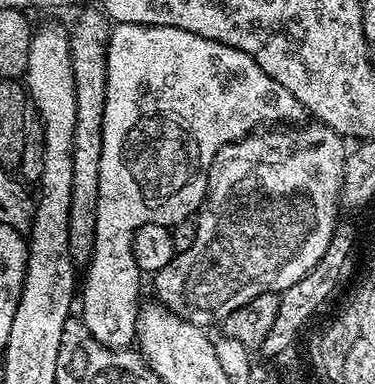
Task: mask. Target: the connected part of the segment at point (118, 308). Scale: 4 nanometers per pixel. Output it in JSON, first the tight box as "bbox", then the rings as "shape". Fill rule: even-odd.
{"bbox":[79,23,306,349],"shape":[[[123,23],[122,25],[114,24],[109,30],[109,47],[105,51],[105,62],[107,63],[107,99],[103,103],[103,155],[99,159],[99,195],[97,205],[97,218],[95,219],[94,245],[92,247],[92,256],[89,258],[87,268],[85,270],[85,286],[79,289],[79,309],[81,305],[80,320],[85,322],[87,331],[91,331],[91,335],[99,343],[103,343],[109,349],[128,349],[137,340],[137,311],[139,308],[139,300],[137,296],[141,293],[141,280],[143,274],[135,263],[135,255],[133,254],[133,236],[144,225],[168,225],[170,227],[179,224],[181,221],[188,221],[196,214],[205,202],[205,192],[209,190],[209,172],[213,166],[213,160],[219,150],[224,145],[230,145],[236,141],[241,141],[244,137],[248,137],[260,130],[262,127],[277,127],[282,123],[297,123],[306,116],[306,111],[301,104],[295,99],[295,95],[291,95],[291,91],[287,91],[287,87],[282,87],[280,83],[275,83],[275,79],[271,79],[271,75],[267,75],[267,71],[263,71],[263,67],[259,67],[259,63],[255,63],[255,59],[251,59],[251,55],[247,55],[241,49],[236,49],[230,45],[219,43],[215,39],[203,39],[203,35],[195,35],[191,31],[183,31],[179,27],[163,27],[162,25],[136,25],[135,23]]]}

